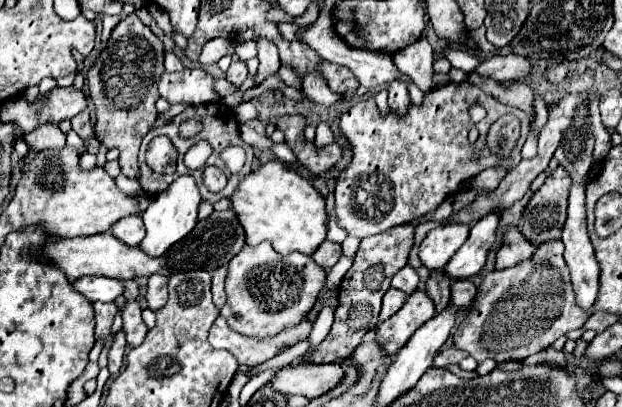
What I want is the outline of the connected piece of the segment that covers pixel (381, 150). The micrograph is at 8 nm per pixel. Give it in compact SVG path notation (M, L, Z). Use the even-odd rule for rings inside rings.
M451 82L445 88L425 94L421 106L411 104L405 116L395 116L391 112L381 116L375 104L353 104L353 108L341 118L341 132L353 148L353 160L337 178L335 186L337 226L349 236L363 240L435 210L443 200L455 194L461 182L477 176L485 168L499 164L511 170L517 166L521 162L521 146L529 132L529 118L525 112L501 104L491 94L485 94L469 82ZM473 104L485 106L485 124L473 124L467 116L467 110ZM505 114L519 118L521 136L509 156L499 156L491 152L485 138L489 126ZM471 126L479 130L477 148L467 140ZM475 152L479 152L479 158L473 158Z

